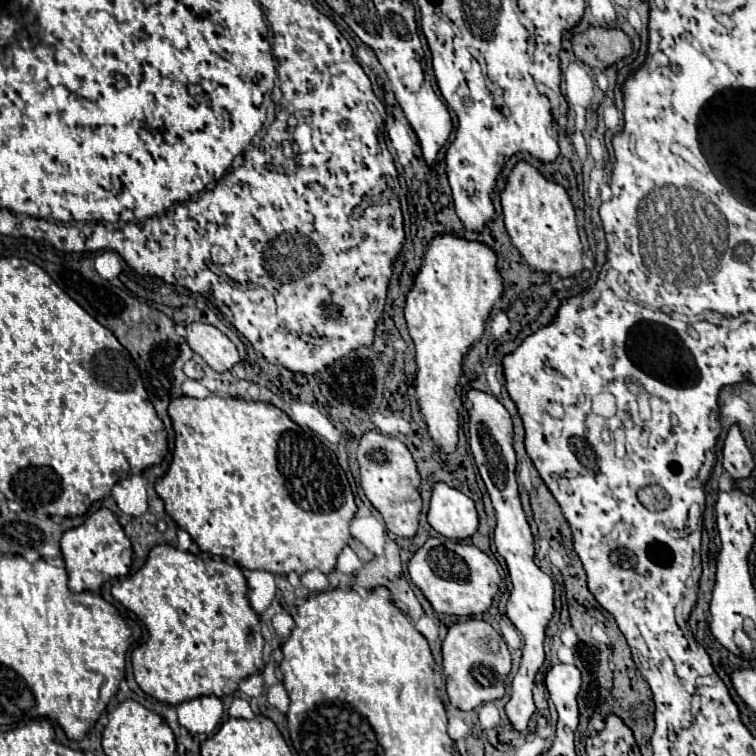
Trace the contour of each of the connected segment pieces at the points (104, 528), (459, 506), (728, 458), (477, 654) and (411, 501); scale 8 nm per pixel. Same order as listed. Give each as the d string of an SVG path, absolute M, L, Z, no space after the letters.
M108 509L94 511L80 527L74 527L62 535L62 555L68 573L68 587L74 593L96 593L106 581L126 577L132 563L132 545L124 535L124 529Z
M436 483L428 523L448 539L470 539L478 531L478 513L470 497L446 483Z
M732 425L728 431L728 437L726 437L724 449L722 449L722 457L724 457L724 469L728 471L728 475L732 479L748 477L754 469L752 453L746 447L744 437L736 425Z
M468 619L452 625L448 629L446 639L442 641L442 655L444 655L446 691L448 691L450 703L456 709L472 711L482 703L504 697L506 693L504 681L510 673L512 657L502 635L496 633L490 623L482 619Z
M368 431L362 435L358 445L358 463L360 463L360 485L368 501L380 511L384 523L390 533L396 537L412 539L418 529L418 517L422 511L422 497L420 497L420 475L412 453L408 447L392 437L382 435L378 431Z

